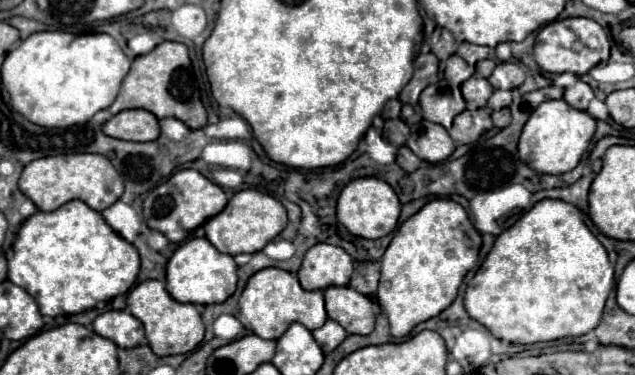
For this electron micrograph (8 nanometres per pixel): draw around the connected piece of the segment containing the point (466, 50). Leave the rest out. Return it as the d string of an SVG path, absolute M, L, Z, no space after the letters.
M462 42L458 46L458 52L456 52L460 58L464 58L470 66L474 66L478 60L484 60L484 58L494 58L494 48L488 48L488 46L476 46L476 44L470 44L470 42Z

